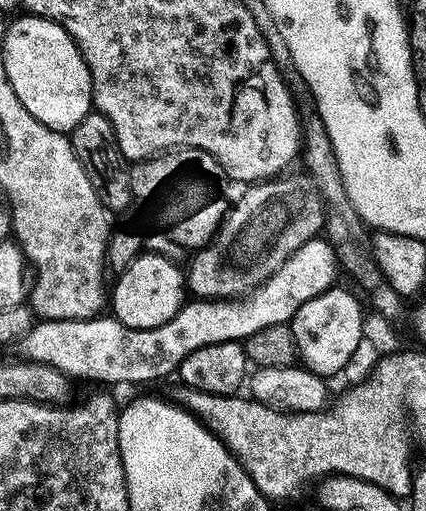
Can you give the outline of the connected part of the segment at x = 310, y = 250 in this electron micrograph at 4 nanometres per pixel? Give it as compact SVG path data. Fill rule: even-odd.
M325 238L313 239L304 249L300 249L263 287L253 295L237 301L190 301L183 306L182 312L168 325L156 329L132 329L113 317L96 319L77 319L76 321L38 321L34 328L22 338L21 358L28 363L56 369L64 373L71 381L87 379L90 383L107 383L110 387L142 387L145 383L158 383L161 379L177 376L180 365L197 353L199 349L208 349L208 345L225 343L242 343L249 341L253 335L261 335L273 327L285 327L293 324L296 313L316 297L331 290L340 276L338 254Z

